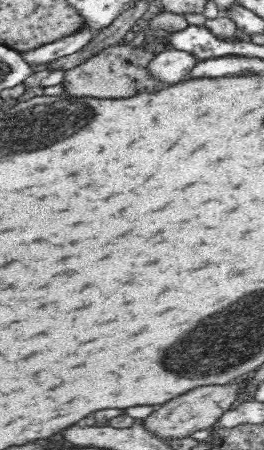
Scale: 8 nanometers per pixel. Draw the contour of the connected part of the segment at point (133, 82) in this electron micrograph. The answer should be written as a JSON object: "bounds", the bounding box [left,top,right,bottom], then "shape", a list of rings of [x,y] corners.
{"bounds":[62,42,157,100],"shape":[[[124,42],[109,45],[103,51],[97,51],[86,62],[79,63],[77,67],[67,70],[62,80],[63,91],[86,100],[91,97],[123,99],[123,97],[137,95],[141,91],[155,91],[154,87],[157,85],[157,80],[151,77],[147,68],[154,55],[155,53],[145,50],[142,44],[135,49],[131,47],[131,44],[126,46]]]}

